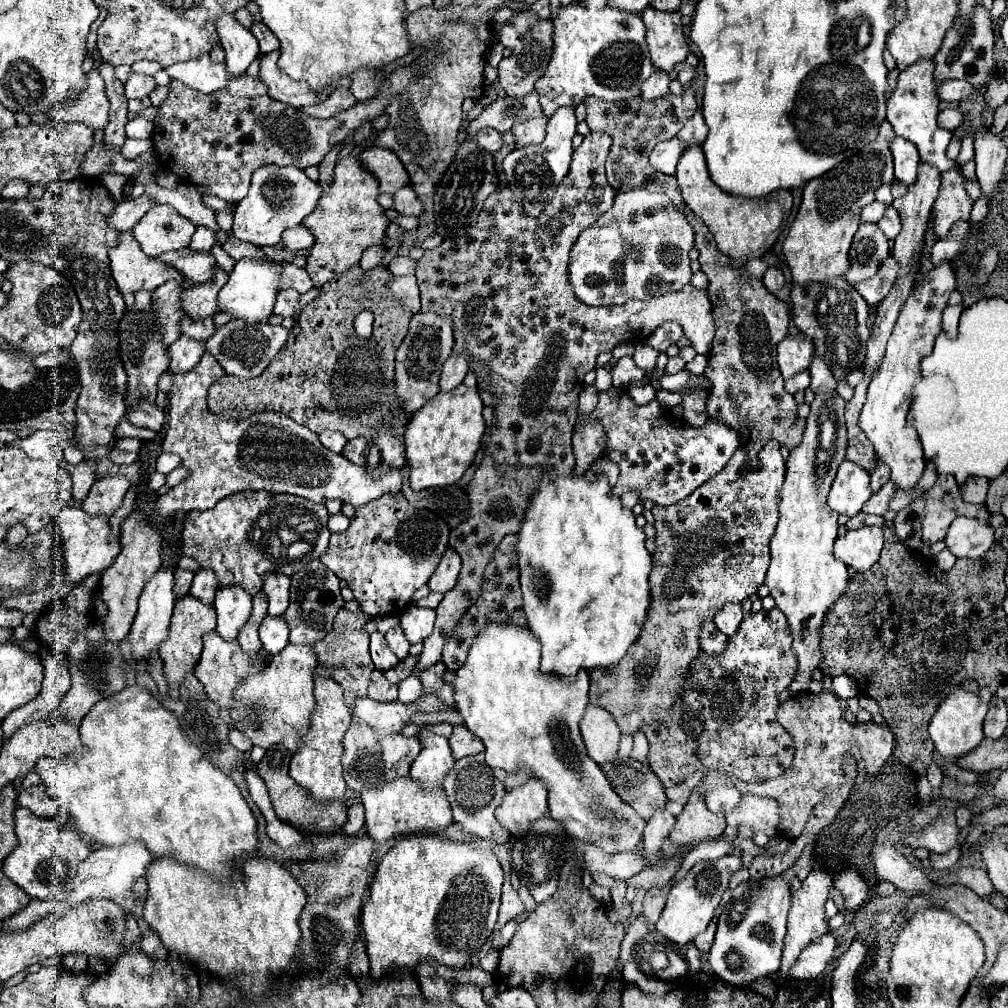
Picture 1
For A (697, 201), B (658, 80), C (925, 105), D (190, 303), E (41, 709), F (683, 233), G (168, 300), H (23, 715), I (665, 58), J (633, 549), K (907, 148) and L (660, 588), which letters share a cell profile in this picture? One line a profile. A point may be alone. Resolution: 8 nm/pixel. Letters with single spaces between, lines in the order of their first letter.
A
B
C
D
E H
F
G
I
J
K
L

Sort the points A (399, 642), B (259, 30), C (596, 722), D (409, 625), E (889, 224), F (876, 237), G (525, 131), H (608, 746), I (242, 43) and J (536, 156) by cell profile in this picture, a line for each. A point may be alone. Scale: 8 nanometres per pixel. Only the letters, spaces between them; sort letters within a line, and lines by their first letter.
A
B
C H
D
E
F
G
I
J

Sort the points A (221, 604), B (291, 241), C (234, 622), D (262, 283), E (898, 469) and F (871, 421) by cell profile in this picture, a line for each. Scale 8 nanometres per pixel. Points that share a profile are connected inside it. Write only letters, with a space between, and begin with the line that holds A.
A C
B
D
E F

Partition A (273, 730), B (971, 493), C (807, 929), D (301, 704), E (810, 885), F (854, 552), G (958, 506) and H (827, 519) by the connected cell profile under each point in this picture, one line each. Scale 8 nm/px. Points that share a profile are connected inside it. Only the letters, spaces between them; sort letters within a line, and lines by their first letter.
A D
B
C E
F
G
H

